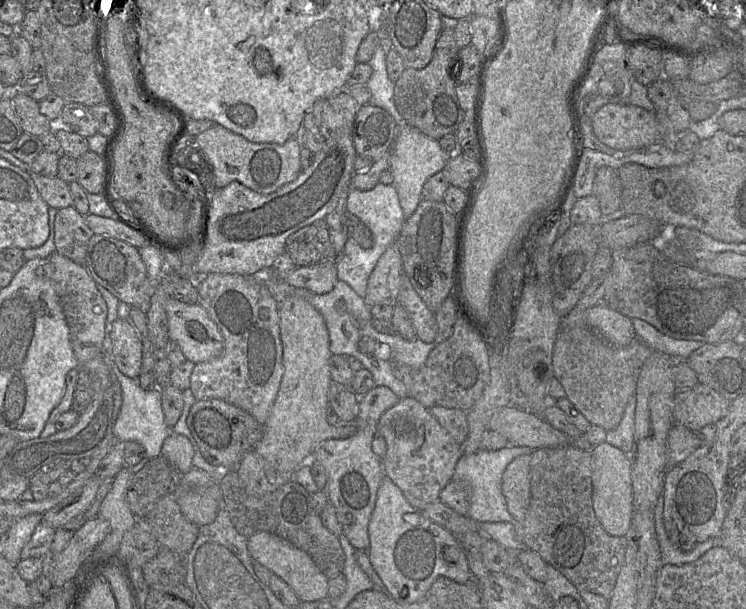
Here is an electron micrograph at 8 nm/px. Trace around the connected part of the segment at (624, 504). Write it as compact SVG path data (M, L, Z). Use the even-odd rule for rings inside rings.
M603 442L593 448L593 508L605 531L612 536L626 536L632 519L633 489L631 458L622 450Z

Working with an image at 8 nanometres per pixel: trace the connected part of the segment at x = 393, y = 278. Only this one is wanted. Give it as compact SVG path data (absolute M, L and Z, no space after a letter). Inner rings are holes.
M396 241L381 255L369 276L364 297L366 305L372 307L380 303L397 304L402 273L402 257Z

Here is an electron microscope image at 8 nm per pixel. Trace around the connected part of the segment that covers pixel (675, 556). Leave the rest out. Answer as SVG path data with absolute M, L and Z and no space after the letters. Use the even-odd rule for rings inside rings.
M664 489L660 494L655 508L655 534L661 553L661 564L683 565L699 559L704 553L719 544L718 539L708 539L697 544L692 550L684 551L676 546L665 532L664 520Z

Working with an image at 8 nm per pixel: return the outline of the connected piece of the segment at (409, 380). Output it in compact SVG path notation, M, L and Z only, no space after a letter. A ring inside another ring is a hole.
M457 316L452 335L438 344L429 354L424 364L410 366L390 359L390 347L380 343L374 350L373 343L363 351L390 364L393 375L406 387L408 396L416 399L426 408L443 406L469 411L478 401L488 382L490 366L489 351L477 333Z

